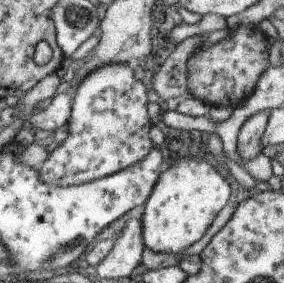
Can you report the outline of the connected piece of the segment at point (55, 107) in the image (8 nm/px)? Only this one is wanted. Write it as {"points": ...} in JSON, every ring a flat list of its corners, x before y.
{"points":[[61,87,52,97,51,103,41,113,32,113,27,121,31,127,44,130,63,130,70,114,73,89]]}

